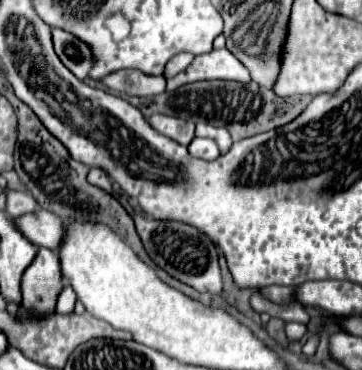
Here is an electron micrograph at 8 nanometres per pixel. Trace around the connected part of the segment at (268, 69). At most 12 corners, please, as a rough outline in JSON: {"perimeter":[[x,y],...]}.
{"perimeter":[[275,22],[261,58],[229,48],[261,88],[273,90],[281,70],[287,26]]}

